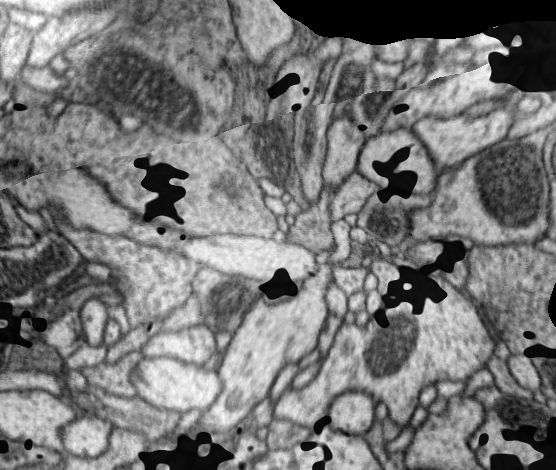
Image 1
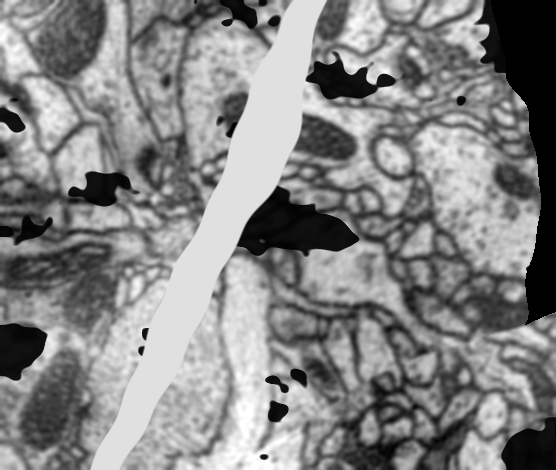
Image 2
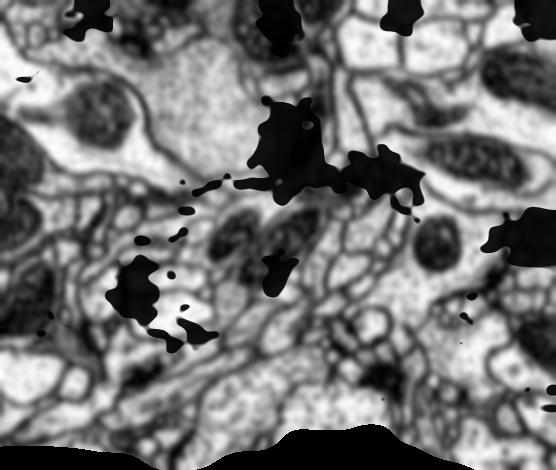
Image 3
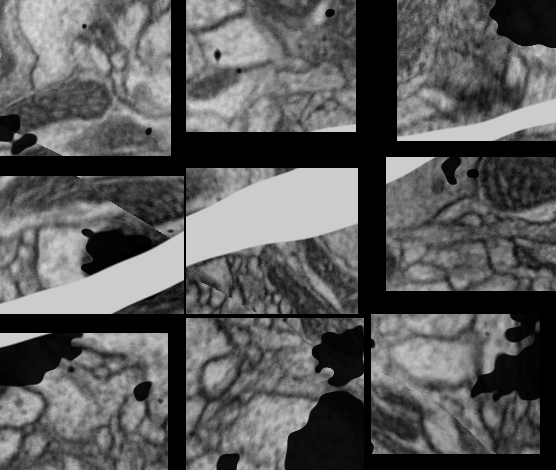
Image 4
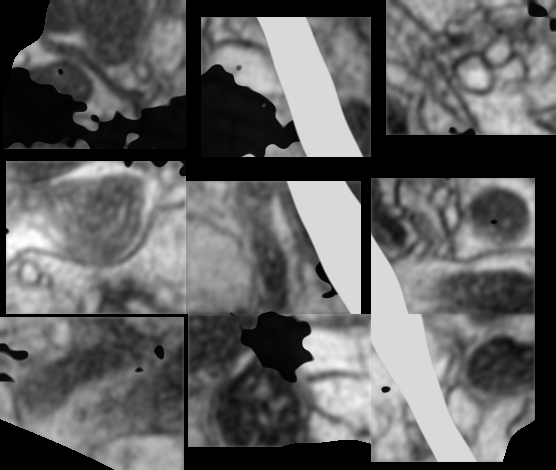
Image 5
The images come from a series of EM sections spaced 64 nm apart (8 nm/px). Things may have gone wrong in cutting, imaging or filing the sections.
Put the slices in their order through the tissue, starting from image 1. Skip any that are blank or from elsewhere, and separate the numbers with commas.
1, 2, 3, 5, 4

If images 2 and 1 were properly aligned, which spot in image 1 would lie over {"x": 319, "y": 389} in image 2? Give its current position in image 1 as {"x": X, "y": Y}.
{"x": 168, "y": 304}

